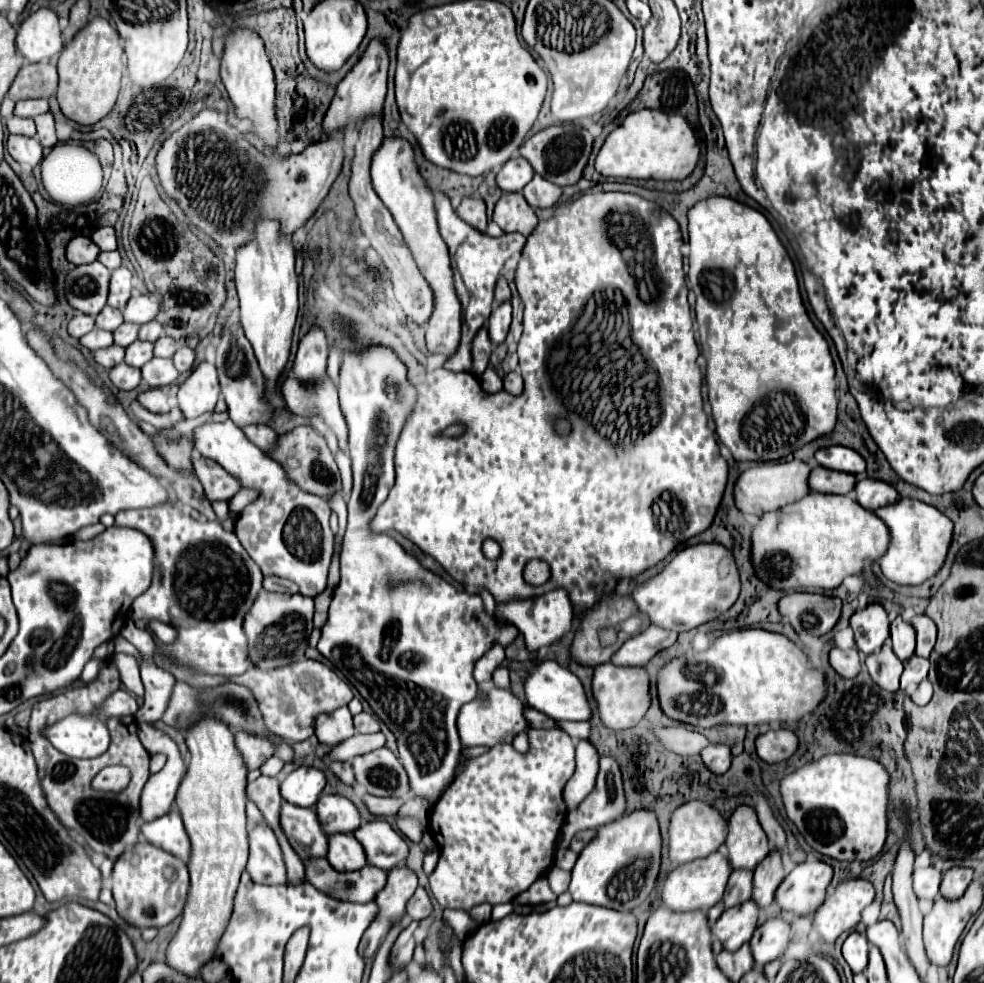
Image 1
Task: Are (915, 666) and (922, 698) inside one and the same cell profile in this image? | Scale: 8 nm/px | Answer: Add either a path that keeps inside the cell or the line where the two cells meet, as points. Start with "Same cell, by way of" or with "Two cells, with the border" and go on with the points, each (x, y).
Two cells, with the border (909, 695), (927, 678)

